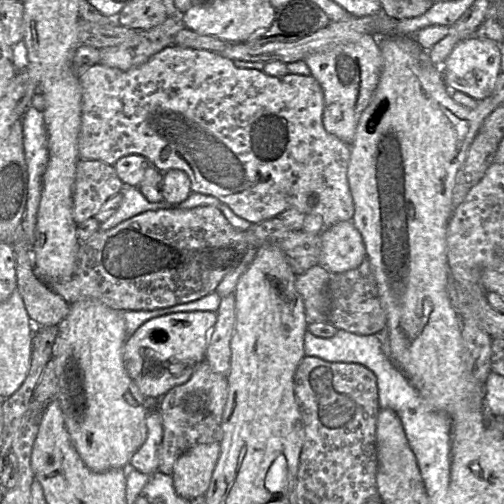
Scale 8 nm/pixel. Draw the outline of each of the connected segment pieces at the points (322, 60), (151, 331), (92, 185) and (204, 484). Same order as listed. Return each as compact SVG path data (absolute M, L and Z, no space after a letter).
M363 35L358 41L308 56L303 61L320 84L324 94L325 130L351 145L362 112L369 105L378 85L383 59L377 36Z
M210 311L172 313L145 322L129 336L123 347L125 369L142 395L161 399L172 388L187 382L205 360L209 336L217 321L217 314Z
M79 160L73 190L73 217L81 223L95 217L101 206L119 194L124 184L113 166L97 160Z
M219 441L193 446L179 457L172 473L179 496L192 500L206 494L220 451Z

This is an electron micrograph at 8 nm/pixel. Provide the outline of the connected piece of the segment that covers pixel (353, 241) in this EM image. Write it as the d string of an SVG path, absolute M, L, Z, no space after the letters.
M352 220L325 227L320 237L320 265L329 273L355 269L366 257L362 236Z

